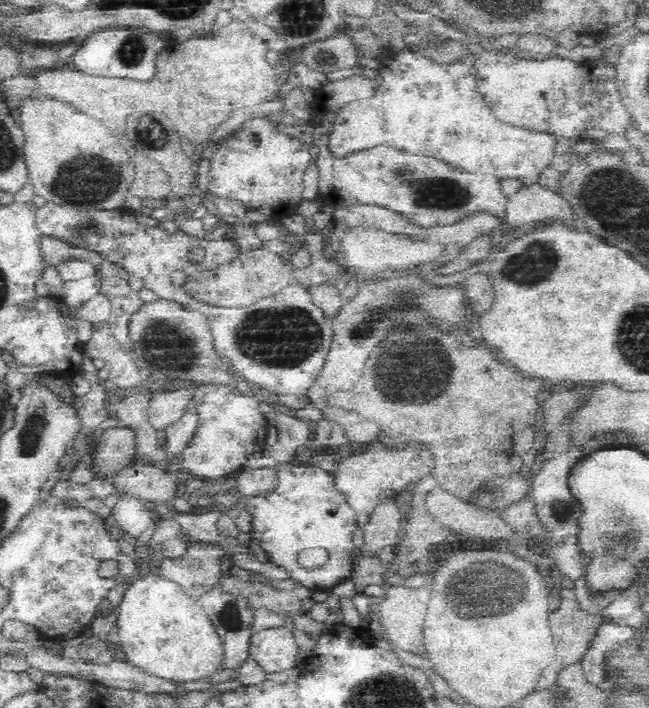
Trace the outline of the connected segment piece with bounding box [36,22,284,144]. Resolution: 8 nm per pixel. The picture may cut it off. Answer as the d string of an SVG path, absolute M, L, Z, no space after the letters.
M232 22L228 26L223 26L222 30L216 34L216 38L192 38L184 44L174 44L170 48L164 48L156 62L156 78L148 82L88 76L82 72L56 68L44 69L40 76L36 76L36 80L38 80L38 90L42 96L74 104L82 114L88 114L96 118L98 122L102 122L104 126L108 126L108 130L112 130L114 136L120 140L124 136L128 114L136 110L146 110L146 112L160 110L170 120L174 120L174 124L178 124L178 132L182 136L190 138L194 144L202 144L212 136L212 130L218 124L230 118L230 114L236 108L246 108L246 106L270 102L280 97L284 90L278 86L279 78L276 76L276 70L268 64L266 54L268 54L266 42L256 40L252 32L248 30L246 22Z

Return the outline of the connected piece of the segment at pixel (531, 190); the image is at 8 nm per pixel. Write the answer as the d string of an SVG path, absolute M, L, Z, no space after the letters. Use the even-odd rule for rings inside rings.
M535 183L509 197L501 220L510 227L520 227L540 221L570 222L570 218L573 218L570 203L559 192L552 193Z

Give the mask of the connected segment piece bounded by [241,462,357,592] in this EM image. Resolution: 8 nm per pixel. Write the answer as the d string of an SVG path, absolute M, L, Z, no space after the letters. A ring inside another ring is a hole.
M286 462L276 466L277 484L266 493L244 499L241 507L250 512L252 517L252 539L260 542L260 547L268 553L269 560L275 565L286 569L289 577L300 585L316 591L332 589L337 584L342 584L353 574L353 561L351 560L354 544L353 532L357 527L356 515L348 504L342 492L335 488L333 473L329 473L317 466L308 465L308 494L292 494L292 463ZM310 548L323 548L328 551L329 560L314 570L303 568L297 561L303 550Z

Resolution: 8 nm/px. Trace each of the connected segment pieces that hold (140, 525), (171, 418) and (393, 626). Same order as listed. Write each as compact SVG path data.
M119 495L119 501L112 508L112 513L120 529L126 531L130 540L137 540L154 524L144 502L130 495Z
M194 386L182 390L152 392L148 407L150 424L156 430L166 430L180 420L193 399L194 392Z
M386 585L385 591L386 596L378 600L378 615L375 616L381 622L382 632L387 634L392 647L401 648L425 658L427 652L422 626L424 626L424 616L430 602L430 590L428 588L404 588L404 585Z

